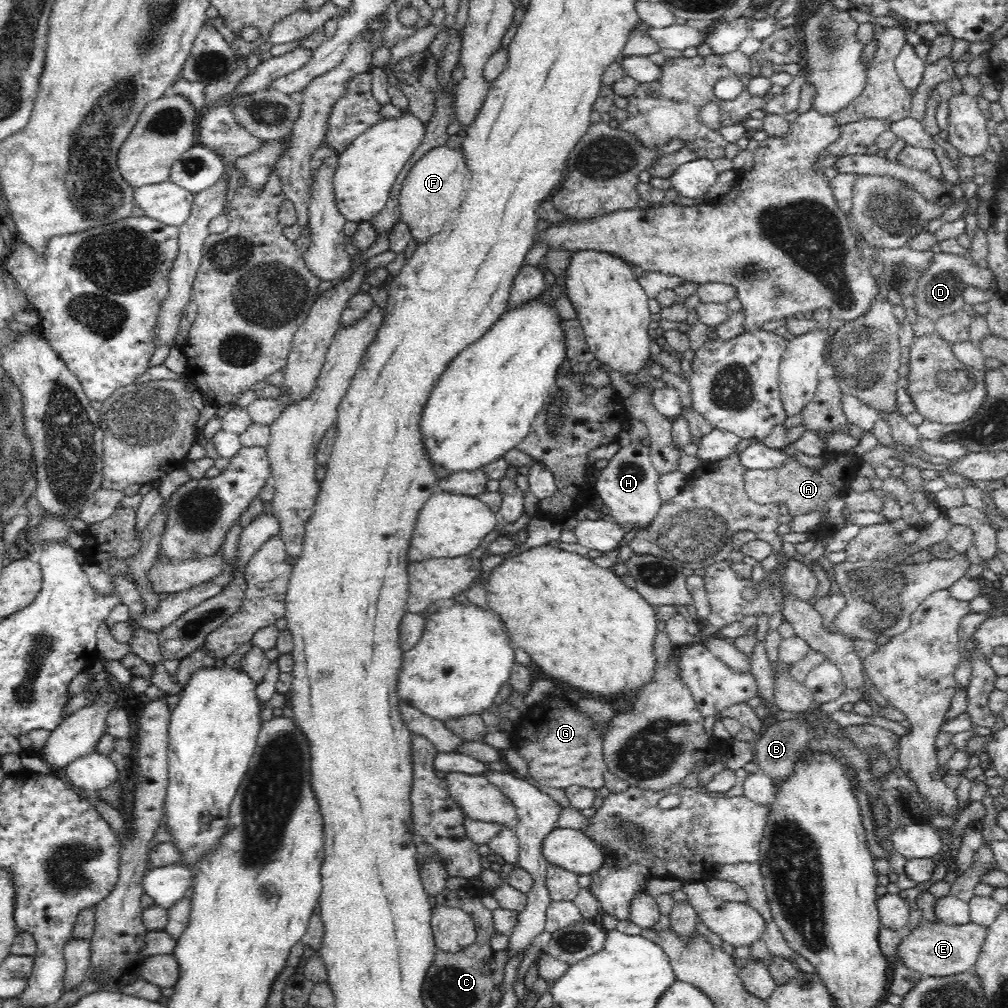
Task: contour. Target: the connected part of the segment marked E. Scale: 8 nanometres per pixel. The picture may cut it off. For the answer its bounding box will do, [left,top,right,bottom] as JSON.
[894,919,987,979]

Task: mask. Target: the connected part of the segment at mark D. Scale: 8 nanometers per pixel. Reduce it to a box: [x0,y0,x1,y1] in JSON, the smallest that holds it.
[915,251,998,320]

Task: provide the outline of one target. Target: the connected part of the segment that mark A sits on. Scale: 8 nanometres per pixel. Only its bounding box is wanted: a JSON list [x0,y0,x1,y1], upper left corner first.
[744,451,858,531]

